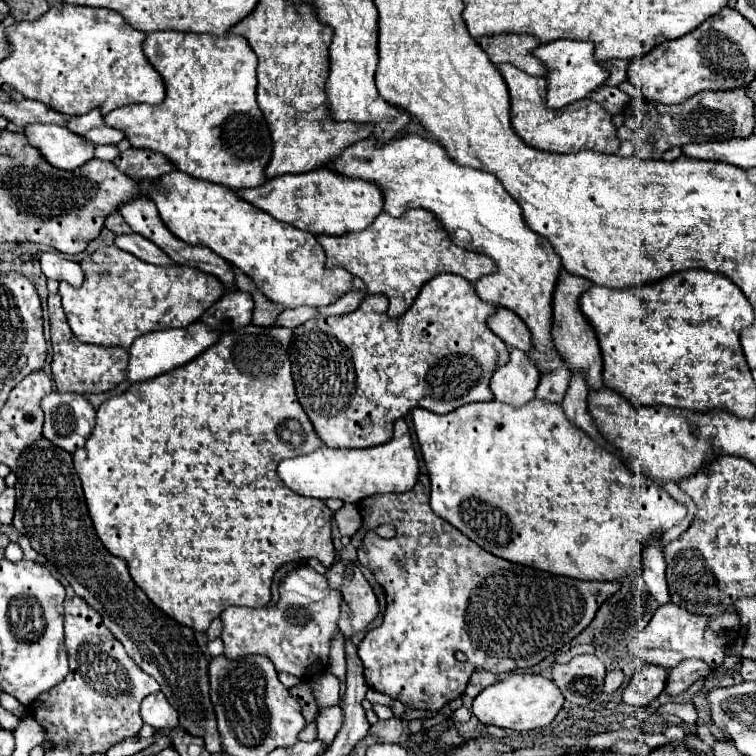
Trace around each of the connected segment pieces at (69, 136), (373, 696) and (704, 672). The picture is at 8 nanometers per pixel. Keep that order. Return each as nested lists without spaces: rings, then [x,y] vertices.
[[[32,124],[24,128],[28,142],[60,170],[76,170],[94,158],[94,144],[56,124]]]
[[[372,689],[366,693],[366,699],[372,704],[382,704],[390,708],[393,706],[393,700],[389,696]]]
[[[684,660],[678,666],[670,668],[668,672],[668,680],[666,680],[666,688],[664,692],[670,696],[680,696],[682,692],[686,692],[696,680],[704,678],[710,674],[708,664],[704,664],[702,660]]]

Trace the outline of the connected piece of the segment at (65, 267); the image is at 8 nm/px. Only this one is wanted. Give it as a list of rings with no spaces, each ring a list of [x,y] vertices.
[[[46,252],[40,256],[40,264],[42,264],[42,272],[46,274],[46,278],[52,278],[52,280],[64,280],[72,286],[80,286],[82,280],[84,280],[84,272],[80,270],[80,264],[62,256],[62,254],[56,254],[56,252]]]

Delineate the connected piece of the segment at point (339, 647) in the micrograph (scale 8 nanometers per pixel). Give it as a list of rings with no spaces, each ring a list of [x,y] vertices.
[[[336,638],[332,642],[332,650],[330,650],[330,668],[328,668],[334,676],[338,676],[338,680],[346,678],[346,658],[344,658],[344,638]]]

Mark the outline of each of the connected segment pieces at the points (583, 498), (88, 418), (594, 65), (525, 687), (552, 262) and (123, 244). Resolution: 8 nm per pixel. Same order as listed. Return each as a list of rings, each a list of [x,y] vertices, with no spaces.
[[[530,400],[524,406],[508,406],[504,402],[478,402],[478,404],[464,404],[460,408],[456,408],[450,414],[434,414],[430,410],[424,408],[414,408],[412,410],[412,422],[414,422],[414,430],[416,430],[416,438],[420,444],[420,452],[430,476],[430,484],[432,484],[432,494],[430,494],[430,506],[434,510],[434,514],[438,514],[440,518],[444,518],[446,522],[450,522],[454,528],[458,528],[462,534],[466,534],[470,540],[474,540],[480,548],[484,548],[486,552],[504,558],[508,562],[516,562],[516,564],[524,564],[530,568],[538,568],[550,574],[558,574],[558,576],[568,576],[568,578],[578,578],[578,580],[618,580],[620,576],[634,572],[642,566],[642,550],[654,542],[658,536],[662,536],[662,532],[666,532],[668,528],[672,528],[674,524],[678,524],[684,516],[686,516],[686,508],[682,504],[678,504],[660,484],[652,482],[650,478],[642,478],[638,474],[638,478],[620,462],[618,456],[614,456],[612,452],[606,452],[600,444],[596,444],[592,438],[588,438],[580,428],[572,426],[562,410],[560,404],[554,402],[544,402],[544,400]]]
[[[54,390],[42,400],[42,410],[46,416],[44,438],[70,454],[82,448],[94,430],[96,412],[82,394]]]
[[[554,40],[550,44],[542,44],[536,48],[536,56],[548,66],[548,96],[546,104],[550,108],[564,108],[572,102],[588,98],[608,80],[608,70],[600,66],[594,56],[594,44],[586,40]]]
[[[508,672],[474,698],[472,712],[482,724],[494,724],[512,730],[534,730],[540,726],[548,726],[560,712],[562,704],[564,696],[560,688],[554,684],[554,680],[544,678],[540,674]]]
[[[420,136],[396,138],[380,150],[372,144],[374,142],[366,138],[348,146],[340,156],[332,158],[332,170],[380,184],[384,190],[384,210],[388,214],[400,216],[410,208],[424,208],[438,218],[456,246],[490,256],[496,270],[474,282],[476,294],[488,304],[512,310],[526,322],[534,338],[534,348],[528,356],[540,372],[564,364],[550,338],[552,294],[562,268],[560,256],[554,254],[546,238],[526,226],[520,206],[498,178],[476,168],[458,166],[440,144]]]
[[[116,234],[114,236],[114,246],[138,256],[140,260],[144,262],[150,262],[150,264],[158,264],[158,266],[170,266],[172,260],[156,246],[152,244],[150,240],[146,240],[144,236],[140,234]]]

